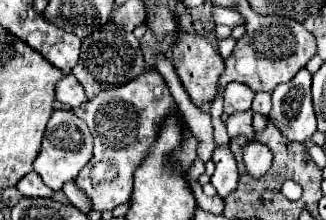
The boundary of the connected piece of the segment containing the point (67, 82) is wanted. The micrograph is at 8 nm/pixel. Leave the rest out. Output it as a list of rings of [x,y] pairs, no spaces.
[[[66,75],[56,83],[56,99],[74,109],[74,107],[78,107],[80,103],[86,101],[86,95],[84,95],[82,85],[76,81],[76,77]]]

